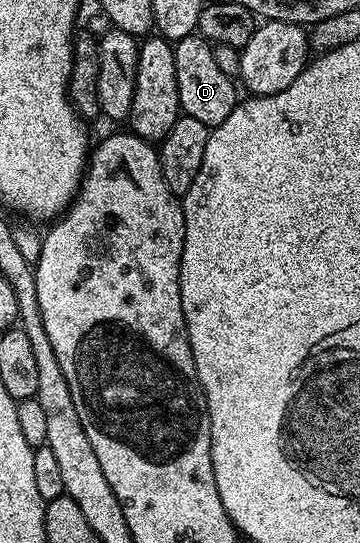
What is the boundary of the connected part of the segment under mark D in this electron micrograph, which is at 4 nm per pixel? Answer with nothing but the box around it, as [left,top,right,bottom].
[172,33,236,129]

